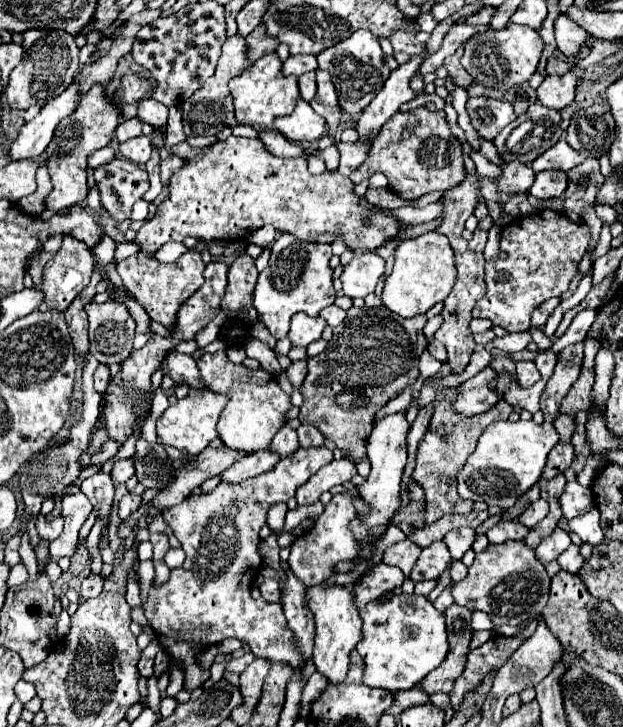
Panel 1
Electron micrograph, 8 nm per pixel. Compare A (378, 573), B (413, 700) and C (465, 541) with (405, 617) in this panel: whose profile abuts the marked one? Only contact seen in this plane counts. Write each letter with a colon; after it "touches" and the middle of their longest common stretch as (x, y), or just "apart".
A: touches (368, 603)
B: touches (406, 689)
C: apart

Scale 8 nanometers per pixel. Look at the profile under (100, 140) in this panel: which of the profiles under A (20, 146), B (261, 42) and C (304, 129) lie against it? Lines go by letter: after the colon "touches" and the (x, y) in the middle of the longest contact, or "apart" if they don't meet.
A: touches (60, 121)
B: apart
C: apart

